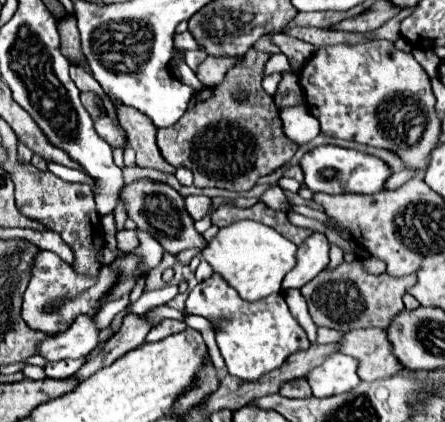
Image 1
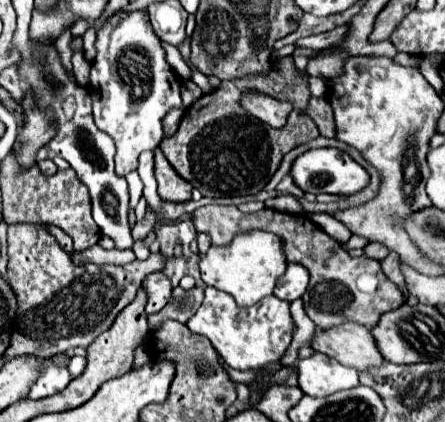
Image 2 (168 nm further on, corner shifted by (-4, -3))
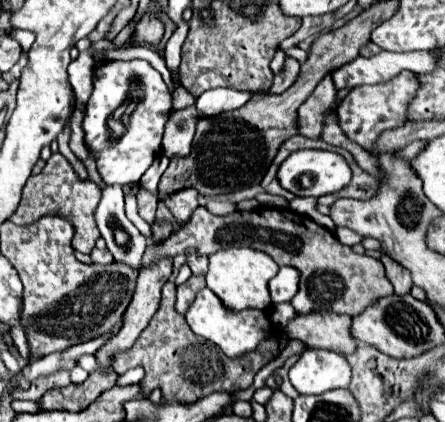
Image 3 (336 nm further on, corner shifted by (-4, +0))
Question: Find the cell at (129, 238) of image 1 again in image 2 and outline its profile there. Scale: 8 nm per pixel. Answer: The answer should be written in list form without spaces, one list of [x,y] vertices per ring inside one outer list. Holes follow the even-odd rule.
[[[146,207],[144,217],[142,217],[142,219],[138,219],[138,221],[136,221],[136,225],[134,225],[134,229],[132,229],[134,239],[144,239],[144,237],[154,229],[154,221],[156,221],[156,215],[152,213],[152,209],[150,209],[150,207]]]

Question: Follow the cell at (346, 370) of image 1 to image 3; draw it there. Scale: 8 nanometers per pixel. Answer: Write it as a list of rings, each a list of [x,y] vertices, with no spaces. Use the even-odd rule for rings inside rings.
[[[304,350],[290,368],[290,382],[300,394],[322,394],[334,388],[348,388],[352,368],[348,360],[332,350]]]

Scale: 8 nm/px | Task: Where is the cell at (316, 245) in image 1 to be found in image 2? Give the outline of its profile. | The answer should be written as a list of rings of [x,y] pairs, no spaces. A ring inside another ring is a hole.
[[[288,263],[286,273],[278,279],[278,283],[274,287],[274,295],[278,299],[286,299],[288,303],[292,303],[292,301],[300,299],[302,293],[306,291],[308,279],[310,279],[310,275],[308,275],[308,271],[302,265]]]

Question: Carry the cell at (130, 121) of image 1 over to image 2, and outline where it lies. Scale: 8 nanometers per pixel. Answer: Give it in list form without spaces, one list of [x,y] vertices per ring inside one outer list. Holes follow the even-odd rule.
[[[160,149],[154,151],[154,161],[156,161],[158,193],[160,193],[162,201],[172,201],[172,203],[190,201],[192,199],[192,185],[188,181],[180,179],[180,175],[176,175],[176,171],[164,159],[164,155],[162,155]]]

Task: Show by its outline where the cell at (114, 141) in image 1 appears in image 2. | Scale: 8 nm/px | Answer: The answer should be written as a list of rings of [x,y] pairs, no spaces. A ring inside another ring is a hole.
[[[142,11],[126,13],[120,17],[118,25],[108,23],[96,39],[98,55],[92,61],[90,71],[90,97],[94,107],[94,123],[100,131],[108,133],[116,143],[116,175],[126,177],[130,171],[138,169],[138,157],[144,149],[156,149],[162,141],[162,119],[172,107],[180,107],[180,79],[172,71],[172,67],[164,61],[164,51],[160,47],[160,39],[152,31],[152,25],[146,21]]]

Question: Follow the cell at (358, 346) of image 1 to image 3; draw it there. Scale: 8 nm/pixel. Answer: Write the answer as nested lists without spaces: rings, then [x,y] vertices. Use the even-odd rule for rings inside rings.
[[[312,314],[296,316],[286,332],[290,338],[302,340],[308,348],[326,348],[340,354],[352,354],[358,348],[352,336],[352,316],[348,314]]]

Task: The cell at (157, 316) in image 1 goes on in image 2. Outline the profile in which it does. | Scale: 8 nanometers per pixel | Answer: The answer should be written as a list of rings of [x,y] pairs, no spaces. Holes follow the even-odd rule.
[[[206,287],[206,297],[200,309],[186,325],[192,333],[208,337],[226,365],[240,371],[260,369],[268,363],[280,361],[292,341],[292,317],[288,311],[288,303],[274,295],[264,297],[254,307],[238,307],[228,293]]]

